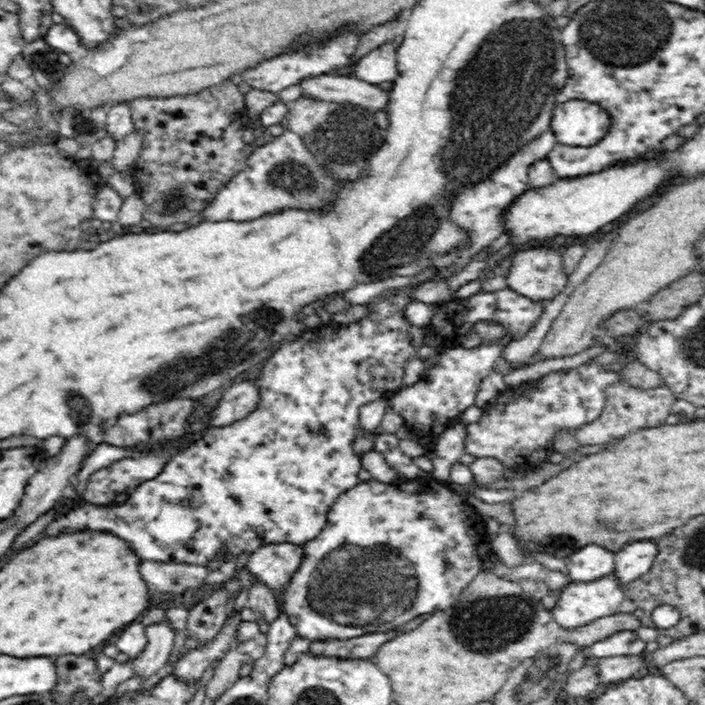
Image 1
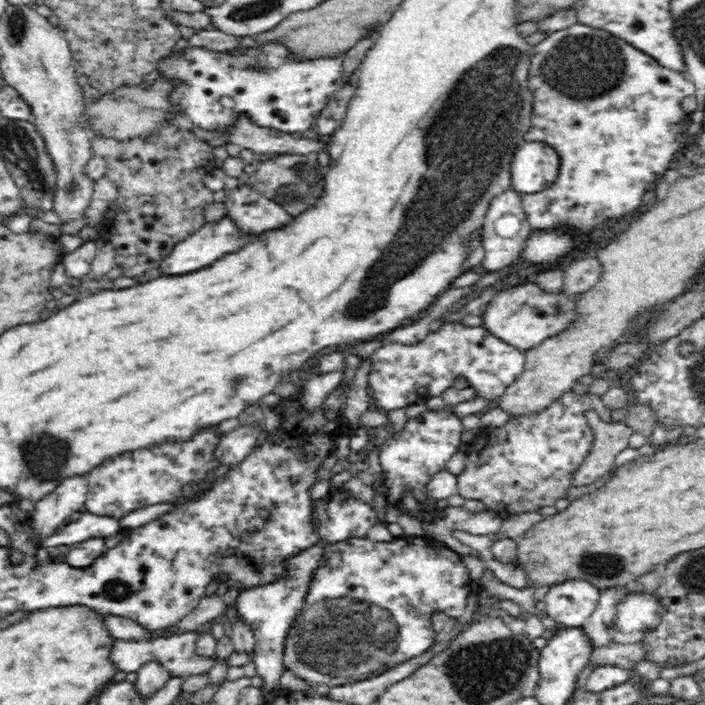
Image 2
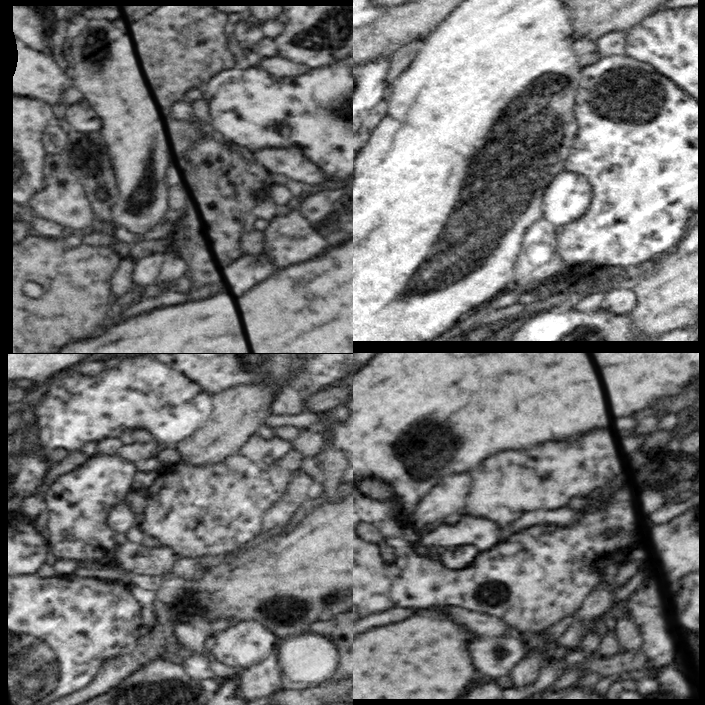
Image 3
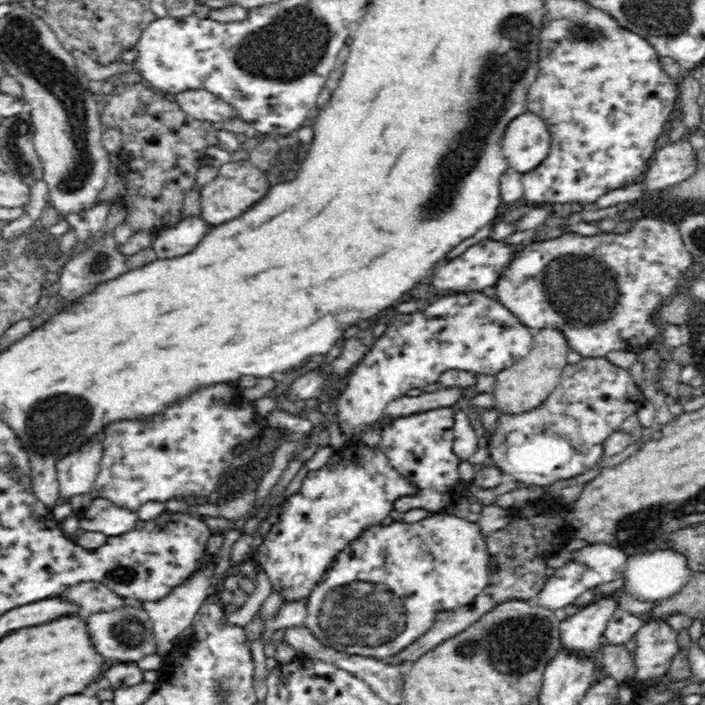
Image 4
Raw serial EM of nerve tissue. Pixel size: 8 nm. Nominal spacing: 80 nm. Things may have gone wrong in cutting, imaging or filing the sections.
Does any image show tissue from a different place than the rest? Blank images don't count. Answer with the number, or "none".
none

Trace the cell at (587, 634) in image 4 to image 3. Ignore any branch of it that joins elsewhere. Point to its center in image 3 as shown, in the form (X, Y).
(259, 681)

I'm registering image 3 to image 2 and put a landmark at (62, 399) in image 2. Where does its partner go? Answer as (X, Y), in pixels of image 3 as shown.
(447, 399)

